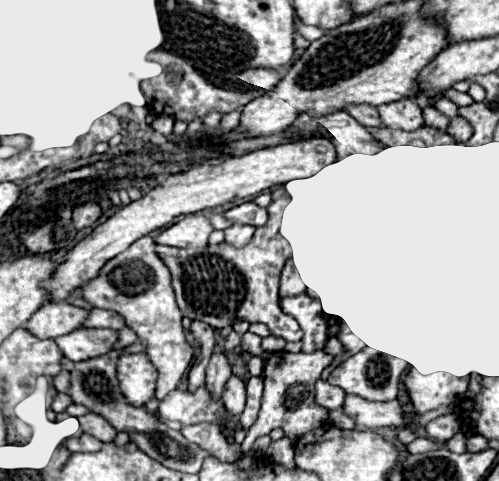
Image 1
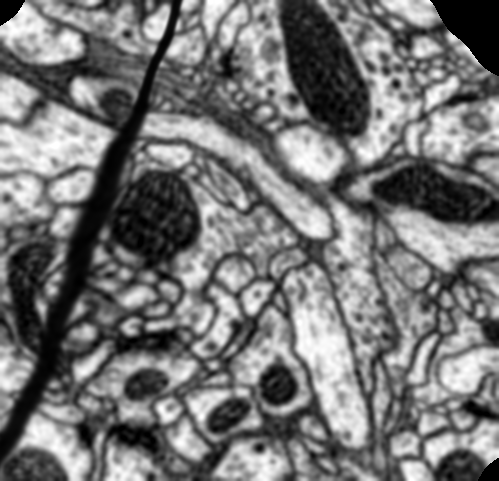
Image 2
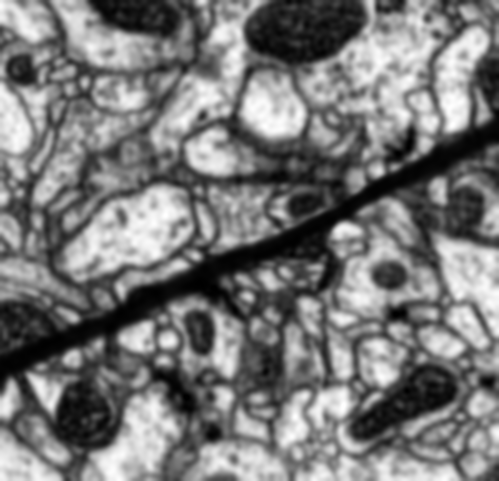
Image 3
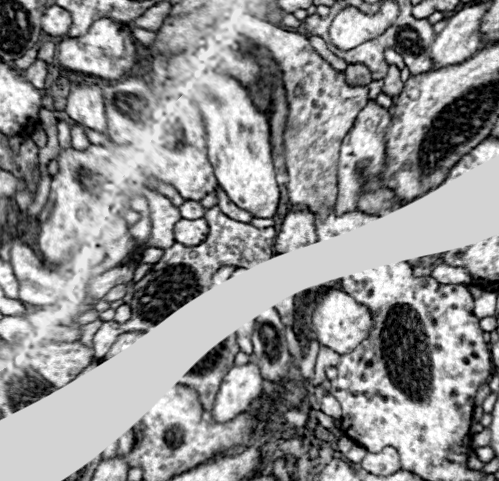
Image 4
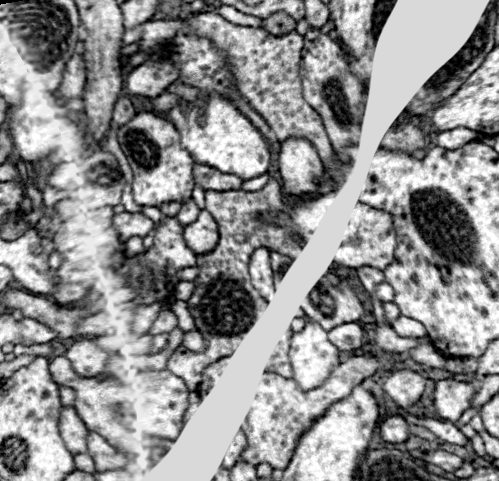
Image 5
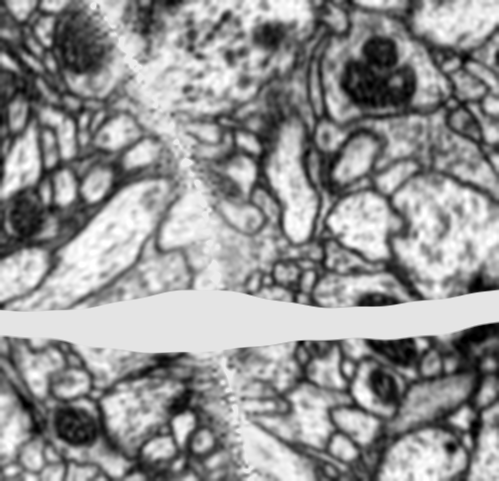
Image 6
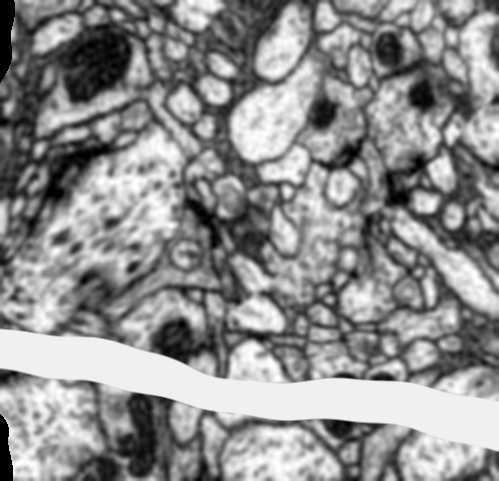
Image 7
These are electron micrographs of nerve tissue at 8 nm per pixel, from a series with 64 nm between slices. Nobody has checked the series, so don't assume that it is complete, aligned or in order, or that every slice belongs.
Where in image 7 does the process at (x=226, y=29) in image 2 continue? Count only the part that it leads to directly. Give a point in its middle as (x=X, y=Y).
(x=106, y=129)

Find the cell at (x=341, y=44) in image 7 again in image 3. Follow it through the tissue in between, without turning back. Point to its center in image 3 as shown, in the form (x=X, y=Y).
(x=464, y=321)

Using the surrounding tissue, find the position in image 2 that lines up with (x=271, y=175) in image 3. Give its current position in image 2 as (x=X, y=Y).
(x=260, y=187)

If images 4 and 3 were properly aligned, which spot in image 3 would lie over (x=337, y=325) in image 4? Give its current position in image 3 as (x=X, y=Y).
(x=273, y=124)

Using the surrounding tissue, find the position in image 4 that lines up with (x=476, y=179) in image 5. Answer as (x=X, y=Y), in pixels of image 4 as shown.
(x=444, y=318)

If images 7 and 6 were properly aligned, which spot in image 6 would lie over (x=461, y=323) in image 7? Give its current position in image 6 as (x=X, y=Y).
(x=314, y=449)

